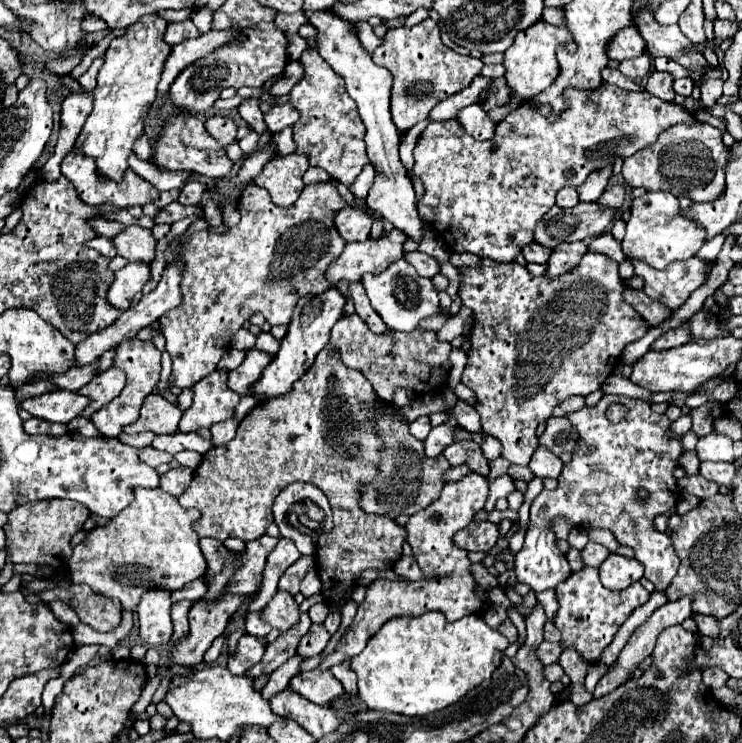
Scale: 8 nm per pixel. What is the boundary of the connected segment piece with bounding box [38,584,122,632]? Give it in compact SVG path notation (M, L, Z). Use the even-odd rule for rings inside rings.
M72 584L70 588L50 588L38 594L40 594L40 600L46 604L54 600L66 602L70 608L74 608L80 620L92 626L96 632L112 632L114 628L118 628L122 620L120 602L102 598L100 594L94 594L88 586L82 586L82 584Z

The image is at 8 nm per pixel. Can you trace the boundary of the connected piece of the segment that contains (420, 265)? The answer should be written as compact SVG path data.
M418 250L416 252L404 252L404 260L408 264L412 264L420 276L432 278L432 276L436 276L440 272L438 262L432 256L428 256L424 252L418 252Z

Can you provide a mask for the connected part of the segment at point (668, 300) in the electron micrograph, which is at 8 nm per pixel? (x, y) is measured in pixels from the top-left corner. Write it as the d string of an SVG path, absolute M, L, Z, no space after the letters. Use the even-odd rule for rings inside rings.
M692 256L682 262L672 262L664 270L656 270L644 262L632 262L638 276L644 278L644 292L664 304L668 310L678 310L688 296L702 286L716 260Z

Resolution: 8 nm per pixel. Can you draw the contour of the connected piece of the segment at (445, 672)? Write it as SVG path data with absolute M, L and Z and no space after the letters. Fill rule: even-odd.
M428 612L418 618L402 616L390 620L368 640L362 654L352 658L352 670L358 674L358 692L368 708L426 716L458 702L490 678L500 666L506 646L508 640L490 628L482 616L472 614L456 622L448 622L442 612Z

